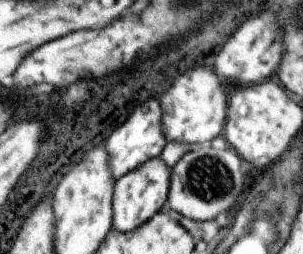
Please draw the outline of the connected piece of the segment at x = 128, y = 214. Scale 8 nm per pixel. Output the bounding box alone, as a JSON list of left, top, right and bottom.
[113,157,171,234]

